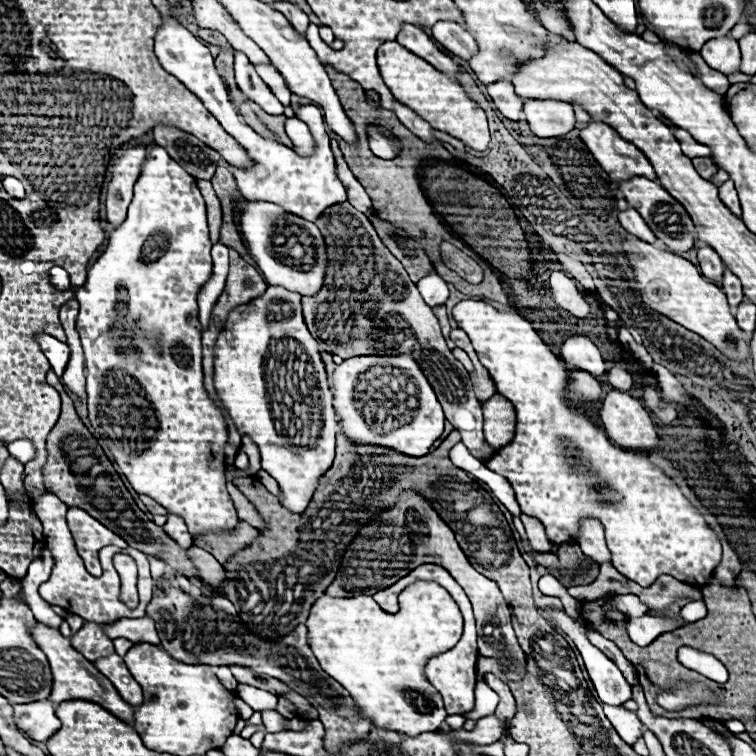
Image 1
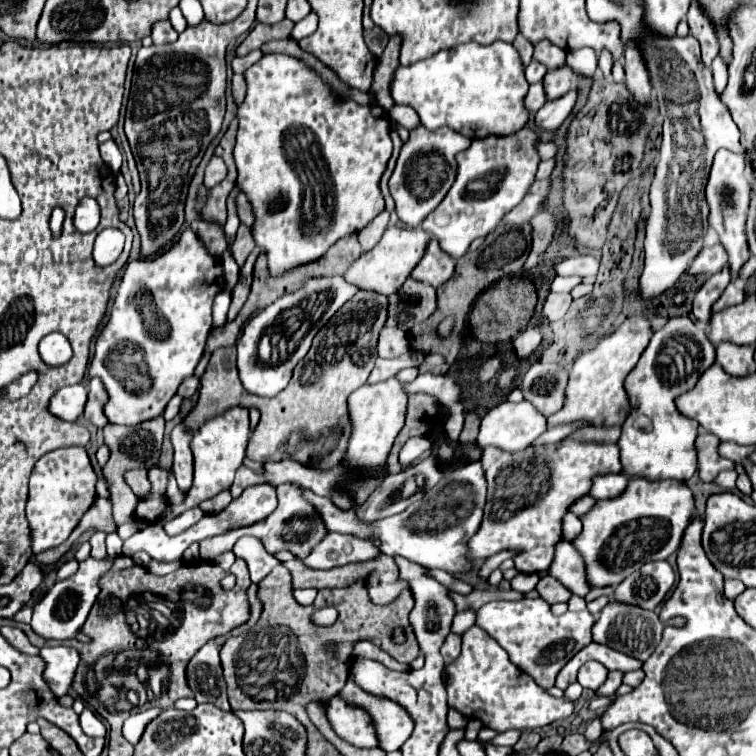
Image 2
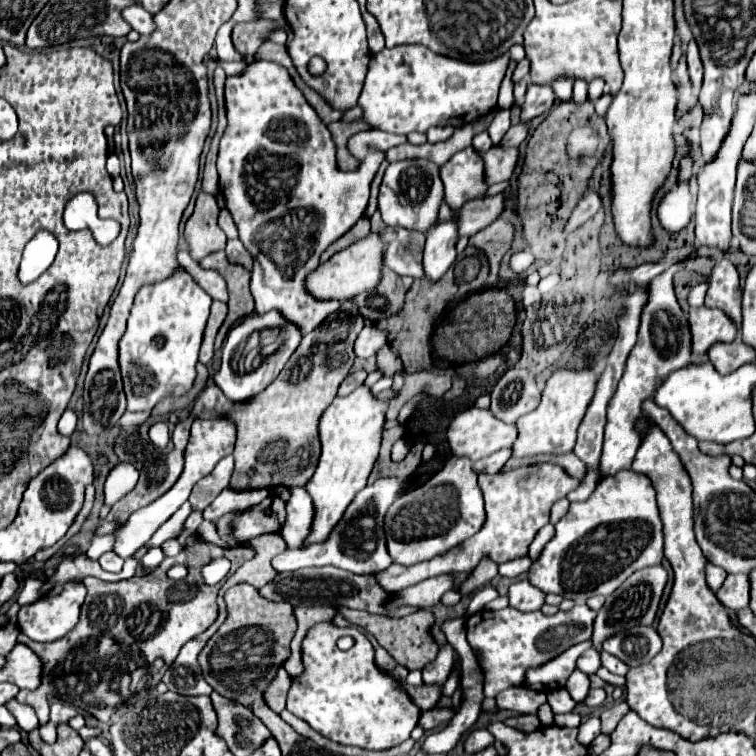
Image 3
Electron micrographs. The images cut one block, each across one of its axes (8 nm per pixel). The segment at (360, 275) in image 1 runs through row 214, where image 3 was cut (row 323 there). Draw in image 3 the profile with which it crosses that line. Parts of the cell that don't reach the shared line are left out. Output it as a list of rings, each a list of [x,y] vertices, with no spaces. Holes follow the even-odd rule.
[[[352,300],[342,302],[342,306],[330,314],[318,328],[314,328],[310,334],[302,338],[302,344],[288,360],[286,368],[280,372],[280,376],[258,396],[240,402],[234,406],[234,412],[228,412],[224,416],[230,416],[236,420],[238,426],[238,440],[234,450],[234,476],[230,480],[232,488],[276,488],[276,486],[304,486],[320,458],[320,438],[318,438],[318,420],[322,412],[332,404],[336,398],[336,392],[344,378],[348,376],[352,364],[354,364],[354,340],[364,328],[364,318],[358,314],[358,306]]]

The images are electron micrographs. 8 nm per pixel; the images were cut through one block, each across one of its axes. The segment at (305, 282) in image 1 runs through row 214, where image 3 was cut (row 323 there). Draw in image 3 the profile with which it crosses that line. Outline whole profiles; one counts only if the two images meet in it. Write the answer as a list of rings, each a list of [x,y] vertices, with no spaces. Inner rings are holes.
[[[270,310],[266,314],[252,314],[246,316],[242,322],[238,322],[226,336],[224,348],[222,348],[222,366],[214,374],[214,382],[218,388],[234,402],[248,400],[256,394],[260,394],[264,388],[268,388],[274,378],[282,372],[288,358],[294,354],[294,348],[298,348],[302,340],[300,328],[286,320],[280,312]],[[258,356],[262,362],[258,368],[252,368],[252,358]]]

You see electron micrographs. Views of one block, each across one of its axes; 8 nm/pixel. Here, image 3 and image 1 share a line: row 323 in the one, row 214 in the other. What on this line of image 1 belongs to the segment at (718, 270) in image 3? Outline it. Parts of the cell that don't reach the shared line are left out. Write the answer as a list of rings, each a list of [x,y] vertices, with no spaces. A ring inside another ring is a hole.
[[[726,180],[720,188],[718,188],[718,194],[720,194],[720,200],[726,204],[726,208],[740,216],[740,202],[738,202],[738,196],[736,196],[736,190],[734,190],[734,182]]]

